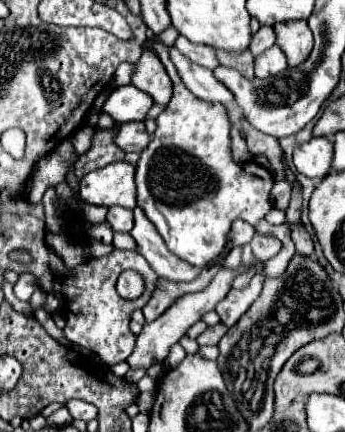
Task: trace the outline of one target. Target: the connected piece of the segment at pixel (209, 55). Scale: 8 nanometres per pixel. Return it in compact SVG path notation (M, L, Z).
M181 35L181 37L177 39L175 47L177 47L187 59L191 59L193 63L201 63L201 65L207 67L207 69L219 67L219 61L217 61L217 57L215 57L215 49L209 47L209 45L195 45L195 43L191 43L189 39L185 39L185 37Z

